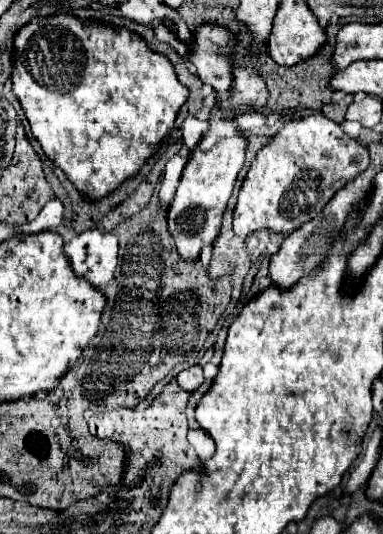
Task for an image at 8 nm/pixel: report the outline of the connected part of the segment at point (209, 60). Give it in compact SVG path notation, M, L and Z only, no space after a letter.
M200 26L194 48L190 52L190 64L196 68L198 78L204 84L210 84L220 96L226 96L230 90L230 50L232 38L224 28L218 26Z

